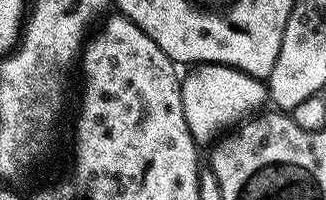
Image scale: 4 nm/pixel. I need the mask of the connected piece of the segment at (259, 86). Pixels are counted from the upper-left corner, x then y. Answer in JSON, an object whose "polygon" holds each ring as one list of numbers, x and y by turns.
{"polygon":[[200,64,188,72,191,73,188,76,186,73,181,80,185,122,200,145,218,141,228,130,258,113,264,107,263,103,268,103,267,85,258,76,250,76,237,68,226,68,224,64]]}

